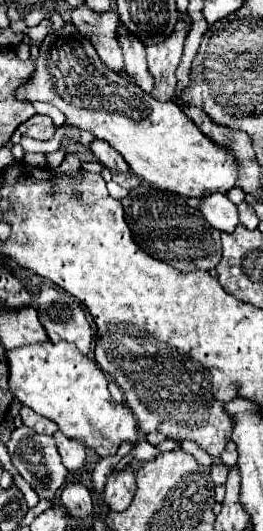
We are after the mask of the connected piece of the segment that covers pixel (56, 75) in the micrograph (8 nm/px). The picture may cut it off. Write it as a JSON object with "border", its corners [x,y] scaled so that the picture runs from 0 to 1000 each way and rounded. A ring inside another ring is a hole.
{"border":[[[251,40],[236,55],[205,55],[167,70],[167,77],[152,81],[152,100],[129,111],[129,134],[114,141],[114,153],[84,156],[61,168],[61,186],[114,194],[175,190],[213,198],[251,217],[251,235],[342,247],[365,262],[403,266],[471,296],[471,303],[487,307],[487,315],[517,333],[555,337],[563,345],[578,345],[616,360],[700,371],[783,371],[798,363],[859,363],[897,345],[913,315],[890,292],[875,292],[875,284],[783,262],[783,254],[768,254],[753,239],[722,232],[722,224],[662,190],[616,194],[578,179],[548,175],[525,160],[487,153],[479,145],[418,134],[380,115],[342,77],[327,77],[319,66],[304,66],[304,58],[266,40]]]}

